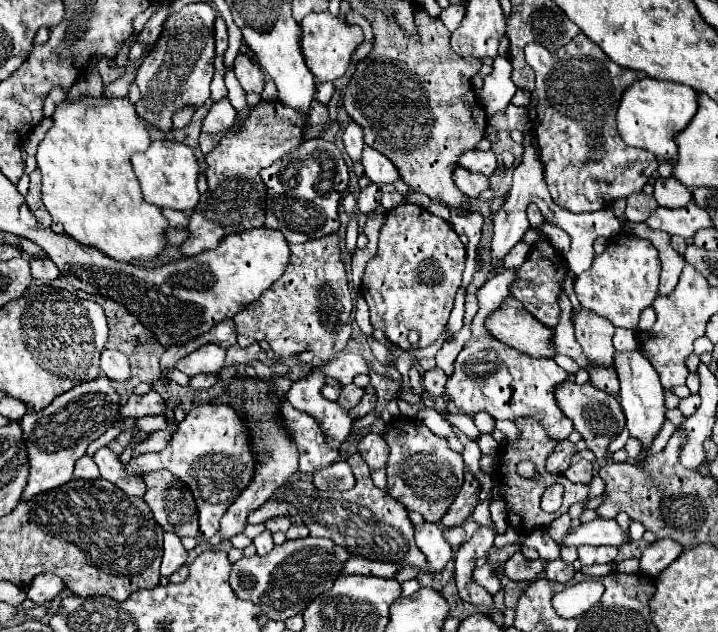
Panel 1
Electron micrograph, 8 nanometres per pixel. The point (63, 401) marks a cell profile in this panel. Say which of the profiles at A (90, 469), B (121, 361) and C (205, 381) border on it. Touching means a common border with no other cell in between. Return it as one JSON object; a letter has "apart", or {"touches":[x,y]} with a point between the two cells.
{"A":{"touches":[75,464]},"B":{"touches":[108,378]},"C":"apart"}

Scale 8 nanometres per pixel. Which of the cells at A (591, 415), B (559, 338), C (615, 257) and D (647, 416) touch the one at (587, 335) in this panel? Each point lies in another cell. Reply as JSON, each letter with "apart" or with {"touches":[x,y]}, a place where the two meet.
{"A":{"touches":[603,391]},"B":{"touches":[580,345]},"C":{"touches":[599,315]},"D":{"touches":[616,374]}}

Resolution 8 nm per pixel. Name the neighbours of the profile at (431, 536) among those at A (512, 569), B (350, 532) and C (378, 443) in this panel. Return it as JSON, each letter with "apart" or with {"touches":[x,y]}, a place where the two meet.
{"A":"apart","B":{"touches":[421,550]},"C":"apart"}

